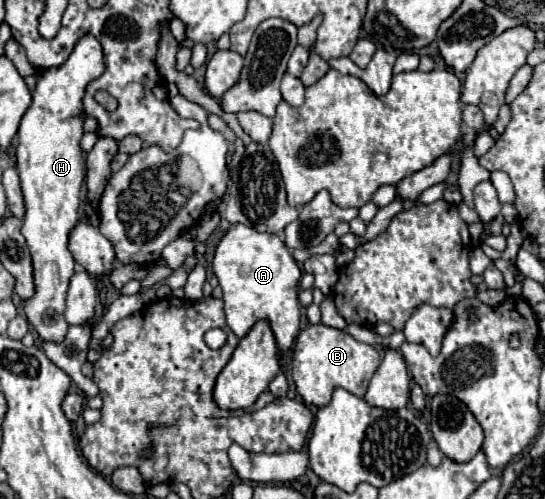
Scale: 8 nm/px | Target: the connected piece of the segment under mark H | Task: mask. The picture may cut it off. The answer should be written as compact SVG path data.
M82 35L70 57L52 69L38 71L32 105L24 113L18 129L18 175L26 203L22 235L34 259L36 295L24 303L28 321L36 327L42 341L62 341L68 329L64 321L64 301L70 277L74 275L74 257L68 251L68 235L78 223L80 187L84 181L84 161L80 139L84 135L84 95L92 79L104 73L104 53L94 35Z

